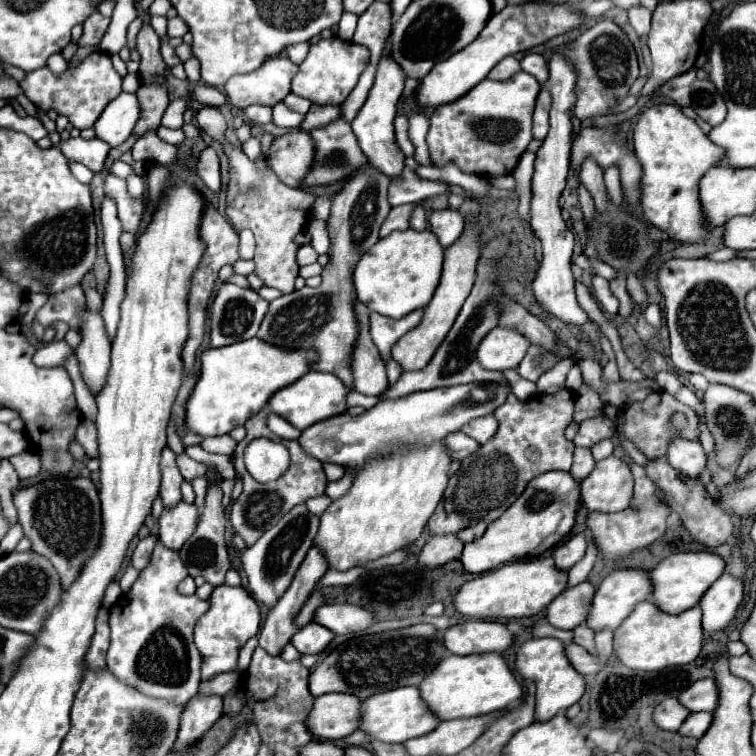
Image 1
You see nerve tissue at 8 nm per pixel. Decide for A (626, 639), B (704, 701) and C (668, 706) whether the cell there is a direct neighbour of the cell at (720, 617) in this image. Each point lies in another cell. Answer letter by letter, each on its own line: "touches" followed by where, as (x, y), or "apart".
A: touches (701, 619)
B: apart
C: apart

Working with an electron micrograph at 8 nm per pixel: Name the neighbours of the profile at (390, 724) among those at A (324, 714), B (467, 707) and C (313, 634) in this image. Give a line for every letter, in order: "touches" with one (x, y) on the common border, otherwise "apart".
A: touches (358, 714)
B: touches (426, 704)
C: apart

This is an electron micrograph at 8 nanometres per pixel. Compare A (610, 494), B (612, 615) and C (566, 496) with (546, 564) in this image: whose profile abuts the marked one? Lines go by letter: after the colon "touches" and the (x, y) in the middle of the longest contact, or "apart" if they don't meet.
A: apart
B: apart
C: touches (514, 560)

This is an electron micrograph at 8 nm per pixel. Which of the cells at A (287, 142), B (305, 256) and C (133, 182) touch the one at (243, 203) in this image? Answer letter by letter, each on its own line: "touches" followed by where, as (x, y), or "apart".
A: touches (273, 172)
B: touches (295, 257)
C: apart

